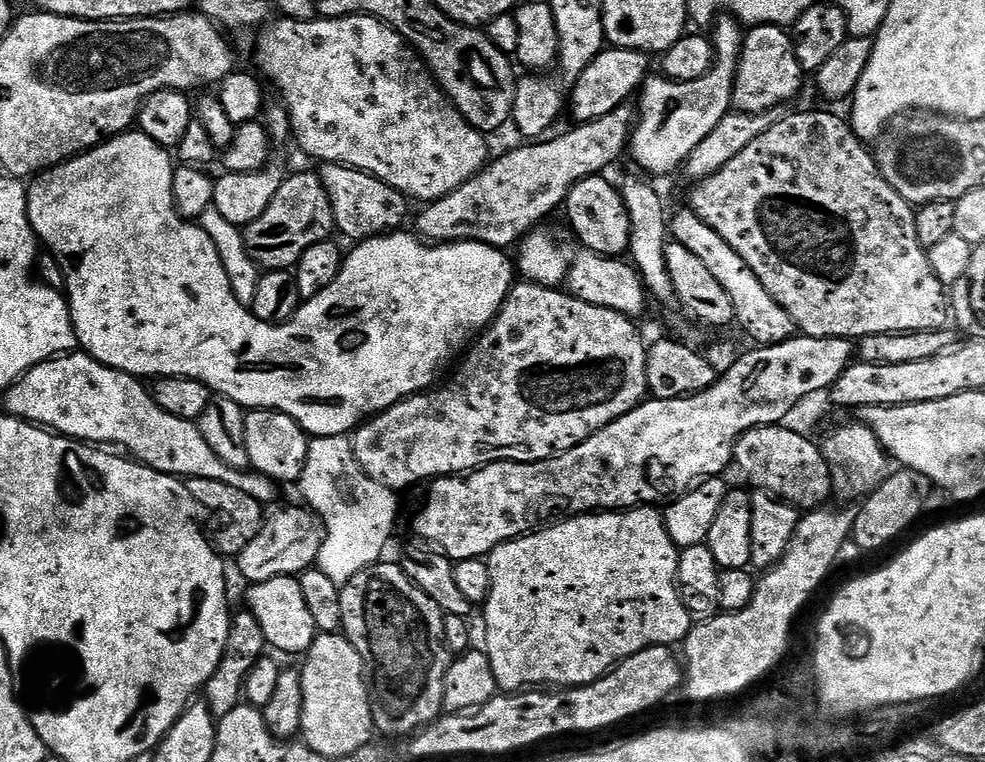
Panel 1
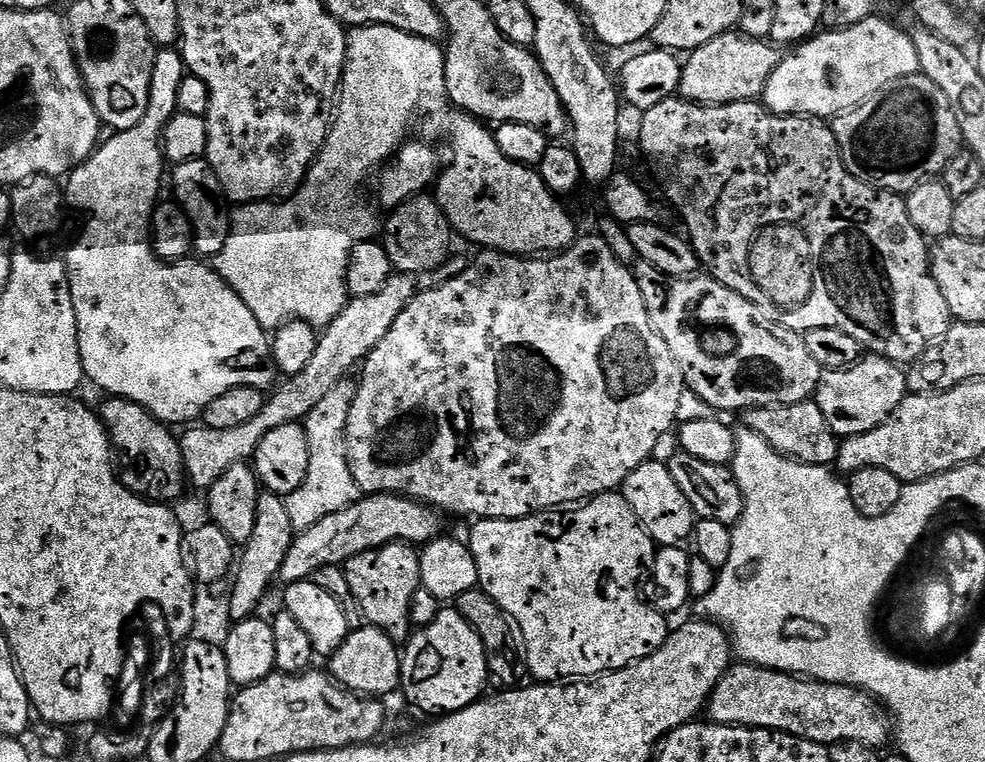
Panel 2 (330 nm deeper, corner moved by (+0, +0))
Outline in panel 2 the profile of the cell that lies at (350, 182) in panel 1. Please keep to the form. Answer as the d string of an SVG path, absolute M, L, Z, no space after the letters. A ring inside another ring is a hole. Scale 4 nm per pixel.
M431 195L416 196L404 204L391 209L387 213L388 221L382 224L382 243L386 250L386 255L390 258L393 269L400 274L421 274L420 272L432 272L435 268L440 268L448 260L448 251L452 248L454 233L449 224L446 214L436 203Z

